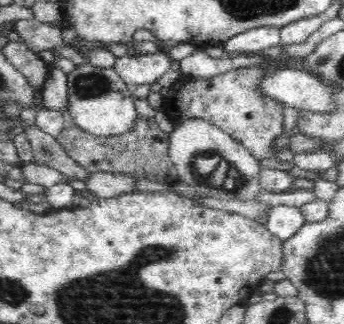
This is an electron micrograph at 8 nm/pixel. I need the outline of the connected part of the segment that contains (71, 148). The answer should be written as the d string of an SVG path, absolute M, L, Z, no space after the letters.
M141 116L138 117L137 126L129 132L129 134L102 137L92 135L81 127L66 128L61 131L61 134L56 136L57 142L63 147L69 158L72 158L81 168L89 171L90 173L120 173L131 175L139 179L144 177L152 182L159 182L163 184L174 184L175 169L172 164L171 157L169 157L169 133L165 133L159 129L155 121L145 119Z

